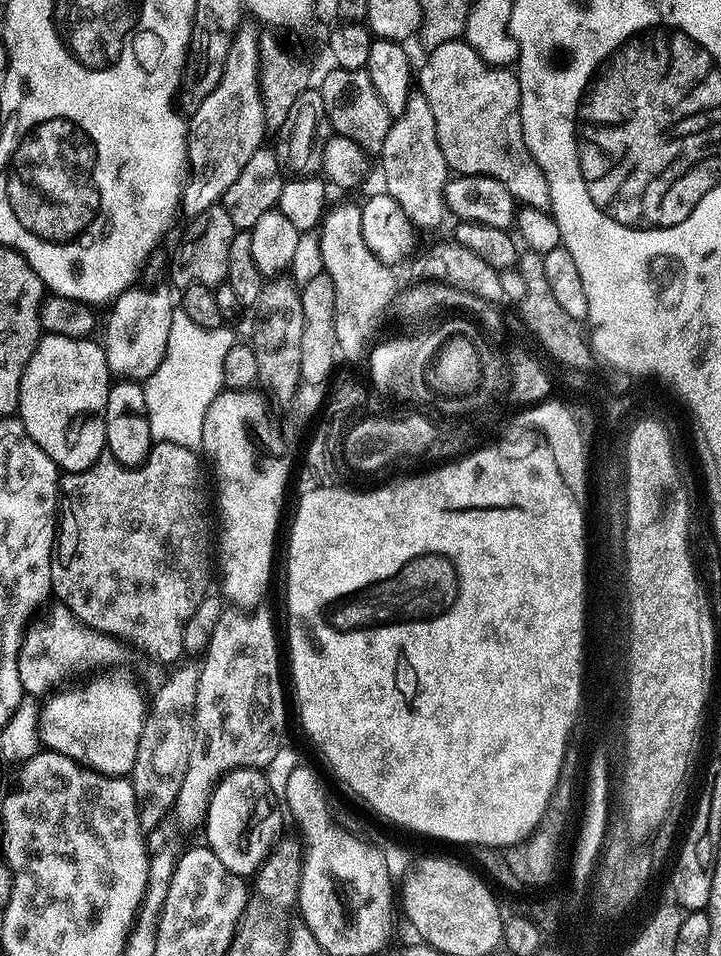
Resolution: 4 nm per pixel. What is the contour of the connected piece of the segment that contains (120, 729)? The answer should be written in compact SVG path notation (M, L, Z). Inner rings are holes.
M120 667L97 671L100 673L93 680L77 688L61 687L39 705L40 742L47 751L62 754L103 776L127 777L131 773L150 704L146 696L144 700L139 682Z

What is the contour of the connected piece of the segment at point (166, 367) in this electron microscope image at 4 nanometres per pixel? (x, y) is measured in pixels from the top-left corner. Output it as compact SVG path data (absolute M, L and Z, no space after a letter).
M179 306L173 307L170 338L166 342L166 354L162 358L162 366L158 366L158 370L154 370L154 374L150 374L148 379L143 381L153 441L174 442L178 446L186 446L193 450L201 447L202 422L206 418L206 410L210 402L214 402L214 398L220 395L224 388L222 362L226 362L226 354L230 354L230 350L238 343L238 336L235 336L230 328L228 326L203 328L195 324Z

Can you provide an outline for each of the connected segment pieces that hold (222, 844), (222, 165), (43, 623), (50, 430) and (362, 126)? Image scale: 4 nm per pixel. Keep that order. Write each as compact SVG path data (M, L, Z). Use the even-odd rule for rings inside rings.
M235 768L221 777L212 790L206 821L207 847L226 870L245 878L251 877L281 835L280 812L282 816L278 798L270 790L270 782L261 769Z
M241 19L232 39L230 54L226 54L226 66L218 86L206 94L206 102L202 102L187 121L188 173L179 207L188 218L202 214L202 210L212 204L221 203L234 178L242 174L242 166L246 166L254 150L265 143L264 107L260 93L261 31L261 25L255 19Z
M52 602L47 605L47 608L48 613L41 620L38 620L38 618L33 619L25 627L24 637L20 643L18 678L20 679L20 685L22 685L29 697L40 695L40 697L43 697L49 690L63 685L67 681L64 680L67 676L72 675L74 672L84 672L91 664L100 664L96 666L115 665L119 661L116 659L120 656L120 648L122 649L121 641L114 640L111 636L103 636L101 632L96 632L92 628L87 628L64 604Z
M41 335L38 346L30 362L26 362L26 370L22 374L22 386L18 394L18 419L22 422L26 434L30 434L30 438L34 438L39 448L56 463L57 469L64 472L86 470L106 452L103 410L110 387L110 373L103 347L94 341L92 338L79 340Z
M335 66L329 67L324 81L318 84L322 94L322 103L326 105L326 114L330 118L333 133L342 138L350 138L350 142L358 142L362 150L369 154L378 154L382 150L382 142L386 142L386 134L390 134L390 126L394 117L386 110L382 98L378 98L378 90L374 90L374 82L370 82L367 70L346 70Z

